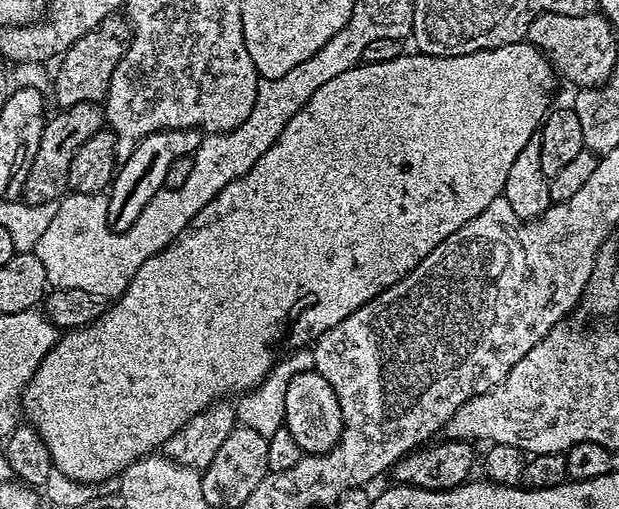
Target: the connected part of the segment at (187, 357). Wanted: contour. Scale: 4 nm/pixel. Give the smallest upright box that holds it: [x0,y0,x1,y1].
[20,41,556,485]

